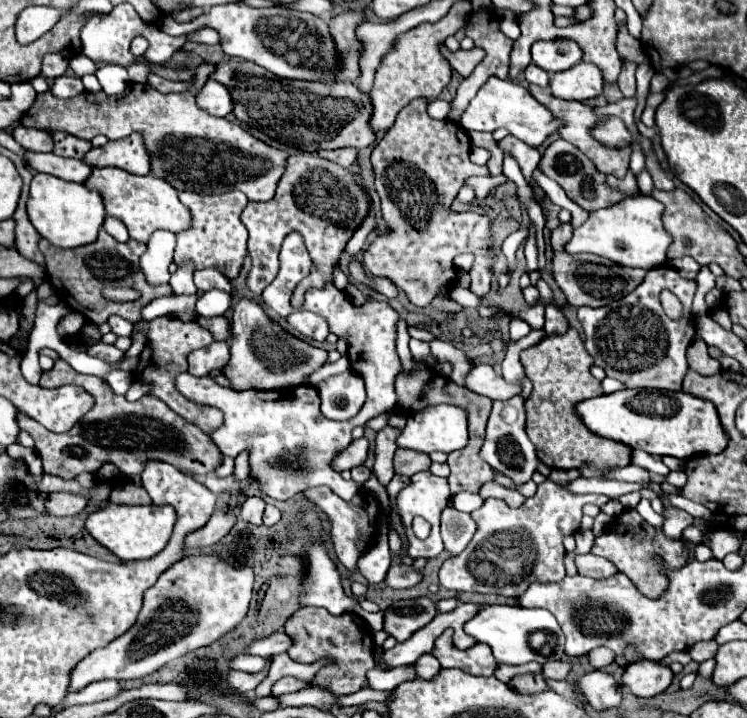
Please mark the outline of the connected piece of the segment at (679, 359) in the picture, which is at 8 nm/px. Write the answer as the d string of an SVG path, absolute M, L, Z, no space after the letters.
M673 265L649 269L645 281L617 303L593 309L581 307L579 321L585 331L585 349L595 359L595 365L605 369L607 377L621 381L625 387L647 387L681 391L683 377L689 369L686 352L695 337L695 323L691 313L681 321L671 321L659 303L661 289L673 291L685 309L691 309L697 281L689 281L679 275Z

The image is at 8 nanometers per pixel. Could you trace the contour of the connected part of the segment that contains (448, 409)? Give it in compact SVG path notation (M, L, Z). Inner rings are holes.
M435 405L435 407L427 407L427 411L421 411L419 415L411 415L407 419L405 429L397 437L397 447L421 451L427 455L433 451L451 453L465 445L467 445L467 415L463 409L453 405Z

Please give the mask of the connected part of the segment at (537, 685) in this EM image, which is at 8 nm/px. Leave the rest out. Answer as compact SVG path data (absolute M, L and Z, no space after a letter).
M527 673L527 675L517 675L509 681L509 687L519 691L519 693L541 693L547 689L543 675L537 673Z

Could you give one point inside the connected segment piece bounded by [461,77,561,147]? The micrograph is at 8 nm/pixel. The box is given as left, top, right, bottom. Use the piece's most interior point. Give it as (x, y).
(498, 103)

